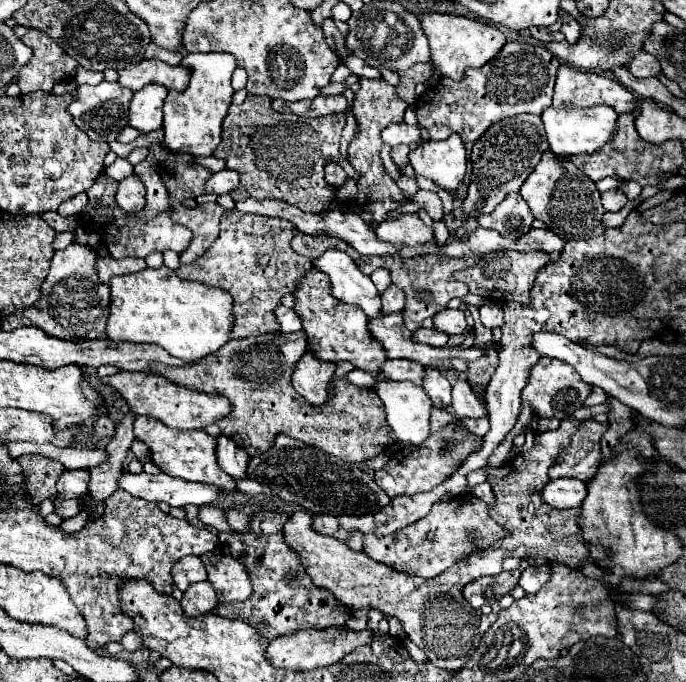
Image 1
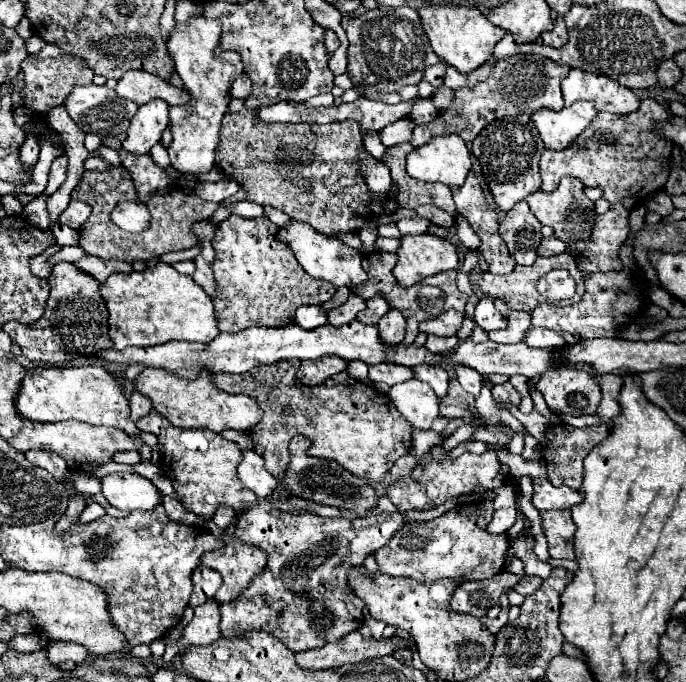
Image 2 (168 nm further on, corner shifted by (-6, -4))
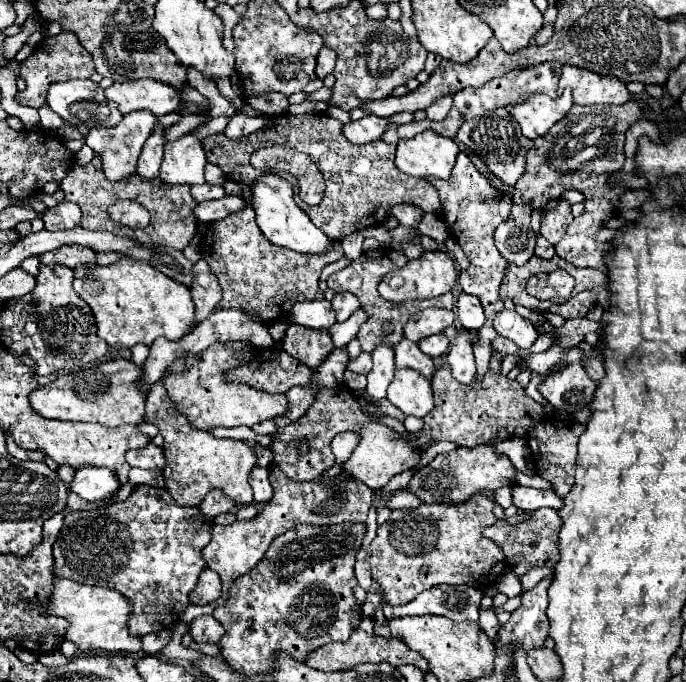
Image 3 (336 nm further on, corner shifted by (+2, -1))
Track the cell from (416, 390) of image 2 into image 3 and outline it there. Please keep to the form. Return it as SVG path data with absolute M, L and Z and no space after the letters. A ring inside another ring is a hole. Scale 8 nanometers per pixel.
M400 369L388 385L388 401L404 415L426 417L432 411L430 383L414 369Z

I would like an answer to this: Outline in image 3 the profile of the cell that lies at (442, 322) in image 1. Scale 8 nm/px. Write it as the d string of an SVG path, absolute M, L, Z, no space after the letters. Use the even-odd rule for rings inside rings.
M424 309L410 317L410 321L404 325L404 335L410 341L420 341L424 337L442 333L448 325L454 325L454 311L448 309Z

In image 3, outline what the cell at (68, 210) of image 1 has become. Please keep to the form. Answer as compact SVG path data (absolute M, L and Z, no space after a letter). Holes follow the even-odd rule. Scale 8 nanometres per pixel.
M62 201L56 207L46 209L42 213L42 219L44 219L44 225L46 225L48 231L78 227L80 225L80 217L82 217L80 207L76 203L68 203L68 201Z

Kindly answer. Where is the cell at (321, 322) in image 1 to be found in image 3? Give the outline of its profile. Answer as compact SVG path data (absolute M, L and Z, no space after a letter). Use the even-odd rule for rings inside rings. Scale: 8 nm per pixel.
M336 293L332 299L332 307L336 311L336 321L346 321L356 309L360 309L360 301L352 293Z

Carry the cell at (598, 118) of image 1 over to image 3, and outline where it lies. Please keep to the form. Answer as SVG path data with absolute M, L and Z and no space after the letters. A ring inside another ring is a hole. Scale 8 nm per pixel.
M564 89L564 93L556 99L550 99L546 95L534 95L506 109L520 123L522 133L534 141L536 137L544 137L544 133L548 133L548 129L552 129L552 125L556 125L556 121L560 121L568 113L568 109L572 109L572 105L572 91Z

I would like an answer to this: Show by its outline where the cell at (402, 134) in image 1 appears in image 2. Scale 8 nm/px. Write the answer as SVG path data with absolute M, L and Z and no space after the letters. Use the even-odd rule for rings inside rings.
M404 118L404 120L396 120L384 126L378 134L384 146L396 146L396 144L408 142L412 138L412 130L414 130L414 122L410 118Z

